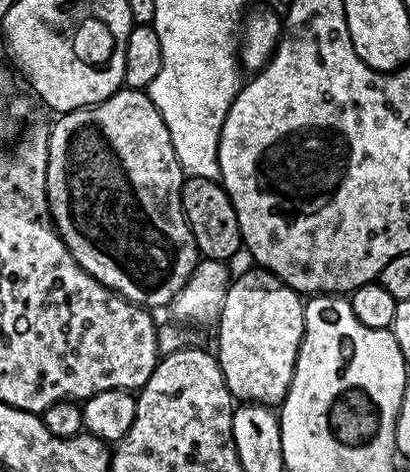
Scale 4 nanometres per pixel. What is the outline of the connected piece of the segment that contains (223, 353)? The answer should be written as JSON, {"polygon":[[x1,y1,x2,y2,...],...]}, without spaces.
{"polygon":[[251,269,228,283,214,353,233,399,276,408,284,401,294,376,296,354,304,335,305,299,269,270]]}

